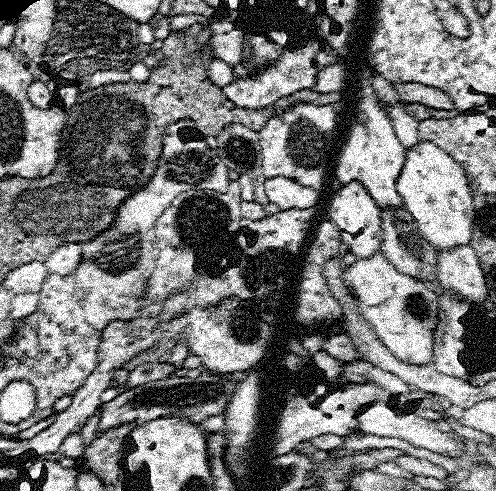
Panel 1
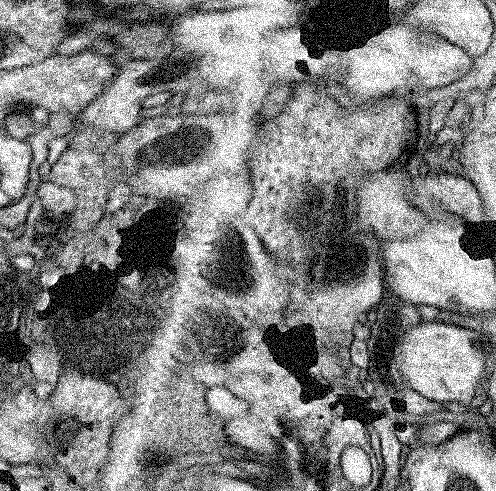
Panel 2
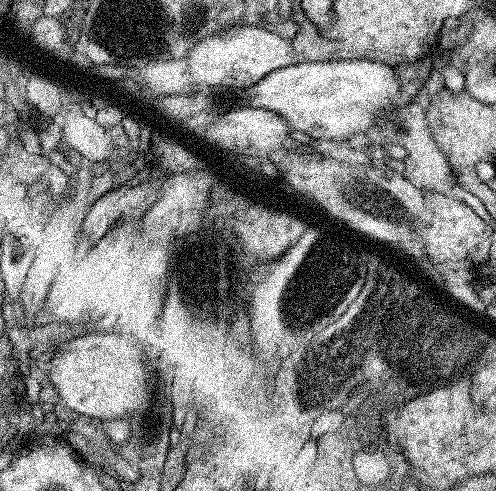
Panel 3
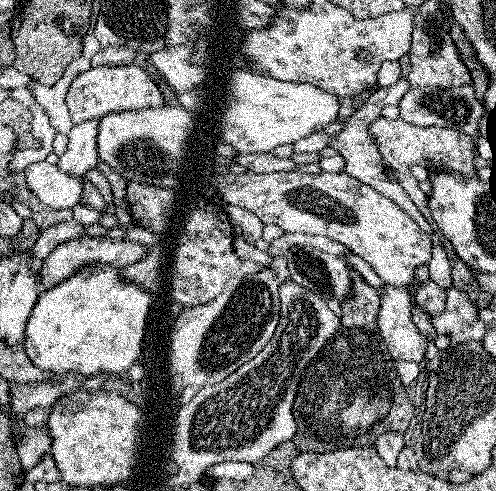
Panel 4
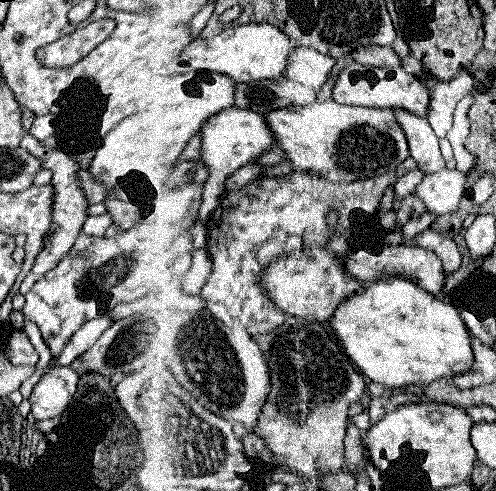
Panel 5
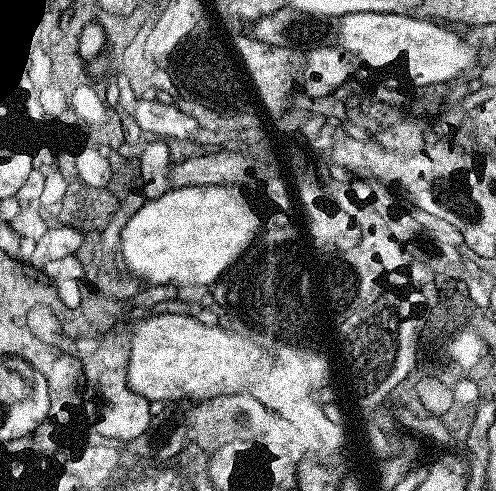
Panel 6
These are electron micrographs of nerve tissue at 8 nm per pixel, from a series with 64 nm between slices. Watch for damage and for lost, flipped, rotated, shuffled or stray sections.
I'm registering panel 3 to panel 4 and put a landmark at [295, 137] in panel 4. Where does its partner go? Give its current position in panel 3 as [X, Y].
[365, 127]

